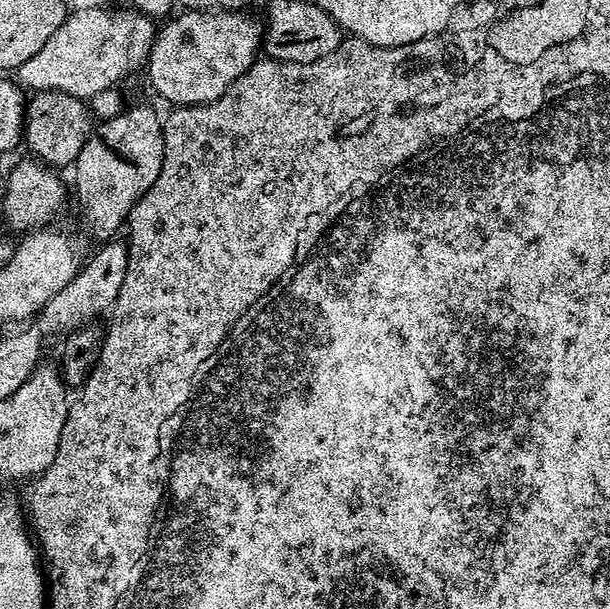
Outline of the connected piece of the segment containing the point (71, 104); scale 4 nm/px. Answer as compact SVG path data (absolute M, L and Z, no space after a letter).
M36 92L26 101L23 140L32 157L56 170L74 165L77 154L85 146L93 131L90 107L64 92Z

